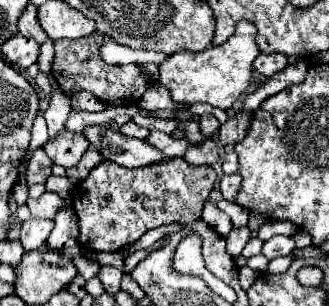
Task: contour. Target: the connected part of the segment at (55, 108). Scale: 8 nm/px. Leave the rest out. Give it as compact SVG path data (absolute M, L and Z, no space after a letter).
M49 74L49 79L52 86L51 103L49 103L49 109L45 111L45 119L47 119L47 127L49 127L49 137L55 137L63 131L63 125L71 111L71 103L63 95L63 91L52 74Z

